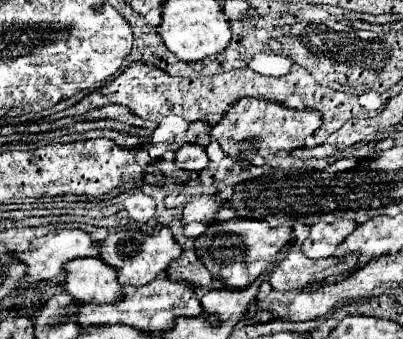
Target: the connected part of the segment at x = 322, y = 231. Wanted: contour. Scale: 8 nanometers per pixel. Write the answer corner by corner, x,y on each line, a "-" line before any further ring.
337,220
335,224
313,224
309,238
303,242
301,250
309,258
327,258
333,256
335,246
339,246
347,234
357,228
355,220

